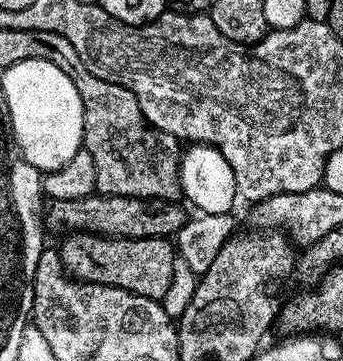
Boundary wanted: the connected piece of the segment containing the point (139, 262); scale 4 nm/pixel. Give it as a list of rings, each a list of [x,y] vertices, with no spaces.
[[[94,232],[66,235],[59,247],[61,265],[72,279],[86,284],[106,284],[162,301],[171,284],[175,248],[168,239],[143,238],[120,240],[114,236],[97,236]]]

